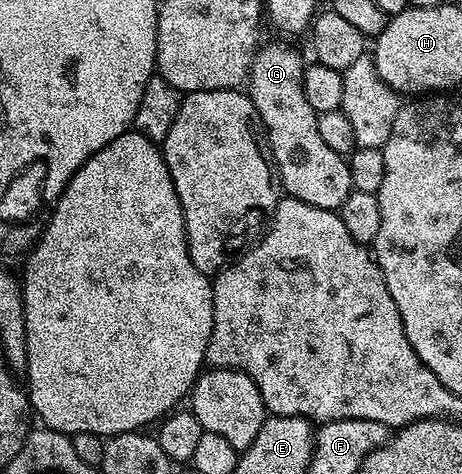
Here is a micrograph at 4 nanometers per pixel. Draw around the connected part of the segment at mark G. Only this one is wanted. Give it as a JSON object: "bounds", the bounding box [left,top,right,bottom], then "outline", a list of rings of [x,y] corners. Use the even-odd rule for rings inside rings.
{"bounds":[246,41,353,211],"outline":[[[280,41],[274,42],[273,45],[265,44],[252,61],[250,74],[252,86],[247,86],[246,92],[251,97],[264,124],[266,140],[272,149],[272,163],[276,166],[283,192],[294,199],[302,199],[302,203],[310,203],[310,207],[336,211],[342,203],[346,203],[346,199],[353,191],[350,167],[345,154],[332,150],[322,140],[322,134],[318,132],[317,113],[313,107],[310,107],[310,102],[306,99],[306,93],[303,90],[305,66],[306,61],[300,58],[298,50],[291,49]]]}

